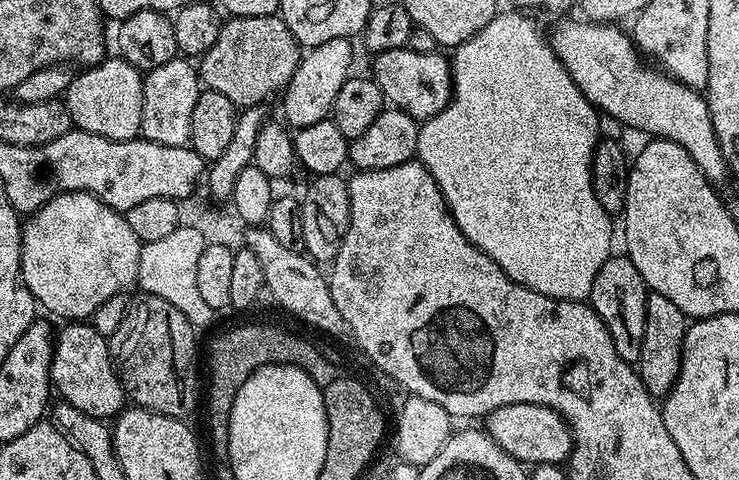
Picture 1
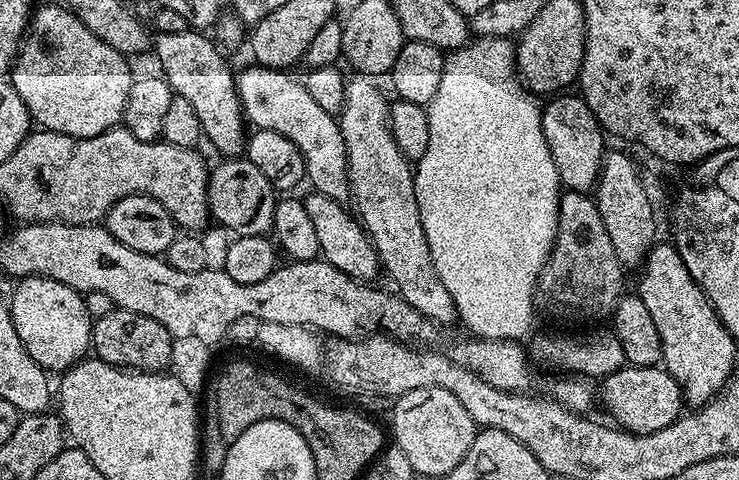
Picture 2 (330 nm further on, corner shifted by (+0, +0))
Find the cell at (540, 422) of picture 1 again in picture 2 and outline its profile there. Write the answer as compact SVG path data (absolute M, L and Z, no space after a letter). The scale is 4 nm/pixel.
M623 366L609 376L603 377L598 388L598 400L604 403L604 408L613 416L615 423L625 432L654 434L654 430L666 430L685 411L686 404L682 399L682 389L676 379L664 367L633 368Z

